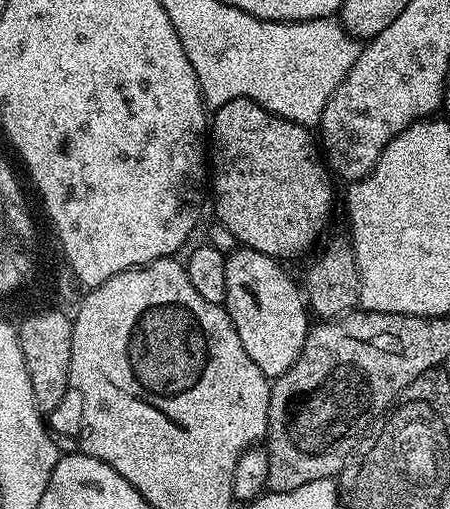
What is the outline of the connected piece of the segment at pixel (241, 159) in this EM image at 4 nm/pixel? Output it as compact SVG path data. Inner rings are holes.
M233 98L227 104L216 107L214 114L217 115L214 118L212 115L211 118L211 202L217 205L216 217L224 226L231 228L231 232L237 237L241 246L250 246L251 249L278 260L286 260L285 258L293 258L296 254L303 253L324 232L325 225L329 222L329 213L333 210L333 186L329 183L331 174L326 163L319 157L318 143L315 138L315 143L313 143L313 138L309 135L312 133L306 127L267 112L259 103L252 102L250 98Z

